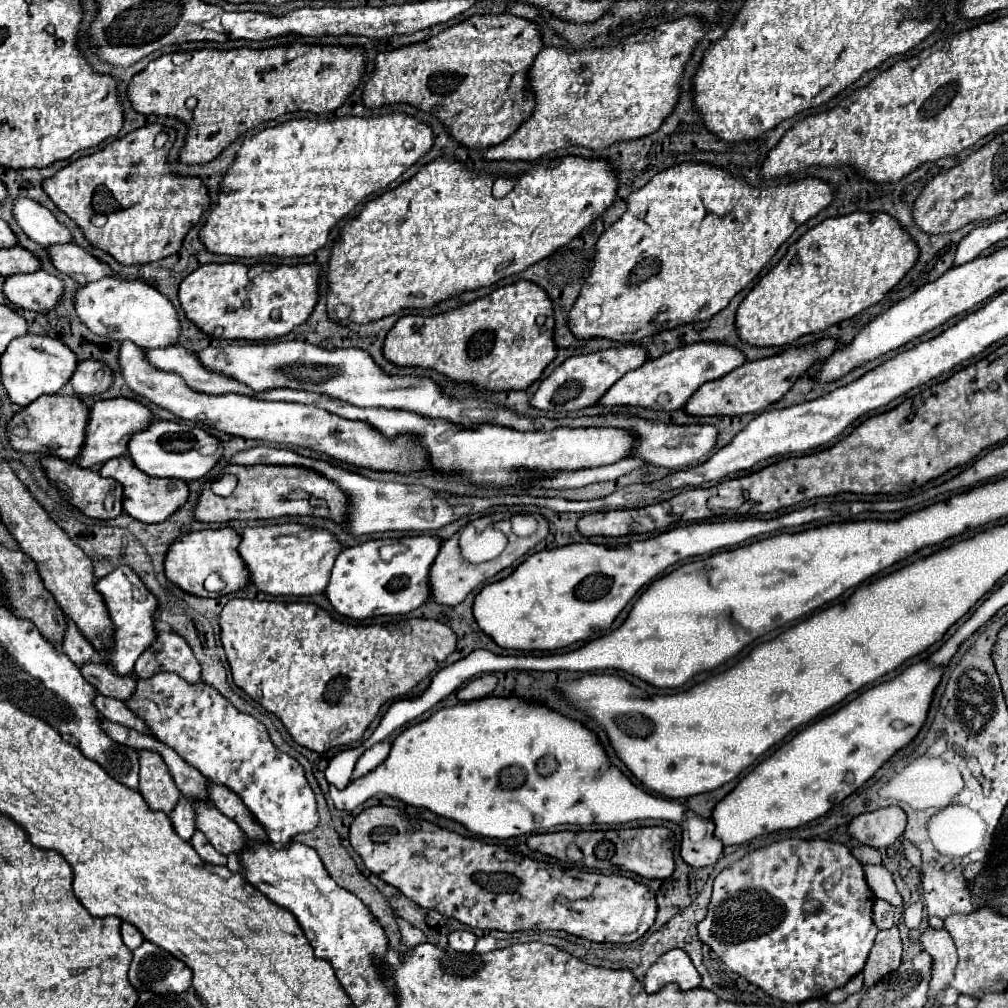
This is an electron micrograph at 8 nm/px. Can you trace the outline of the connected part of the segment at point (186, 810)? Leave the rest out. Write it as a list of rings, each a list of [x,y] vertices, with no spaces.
[[[179,799],[177,807],[173,809],[173,813],[169,815],[171,817],[171,823],[173,823],[173,829],[185,839],[189,841],[191,835],[195,833],[195,807],[189,799]]]

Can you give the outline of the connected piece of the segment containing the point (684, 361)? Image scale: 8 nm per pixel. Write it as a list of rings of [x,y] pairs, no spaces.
[[[699,341],[691,343],[679,349],[673,349],[657,359],[645,361],[639,369],[625,373],[603,397],[601,405],[613,407],[613,405],[641,405],[641,407],[651,407],[651,409],[663,409],[663,411],[673,411],[681,409],[691,395],[707,381],[715,381],[731,373],[733,369],[741,367],[745,363],[745,355],[727,343],[719,341]]]

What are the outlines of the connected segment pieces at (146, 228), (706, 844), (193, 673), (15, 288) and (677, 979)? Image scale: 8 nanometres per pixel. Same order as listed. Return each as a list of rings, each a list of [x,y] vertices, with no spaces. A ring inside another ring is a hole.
[[[149,123],[109,143],[105,149],[69,163],[57,175],[45,179],[43,189],[51,197],[51,201],[83,229],[85,237],[93,241],[95,247],[113,255],[121,265],[143,265],[143,263],[159,261],[181,249],[181,243],[187,231],[199,223],[203,211],[209,207],[209,191],[199,177],[175,175],[169,169],[167,155],[169,155],[169,147],[175,143],[175,137],[177,137],[175,129],[159,125],[159,123]],[[159,131],[167,131],[169,139],[163,147],[157,149],[155,137]],[[93,213],[103,213],[107,217],[107,223],[103,227],[91,225],[89,217]]]
[[[709,829],[705,839],[699,843],[693,843],[689,837],[685,837],[685,851],[681,851],[685,863],[693,867],[713,867],[721,855],[723,855],[723,845],[719,845],[719,841],[709,833]]]
[[[159,633],[155,643],[137,659],[135,675],[149,679],[155,673],[175,673],[195,685],[201,681],[201,665],[189,643],[175,633]]]
[[[47,271],[9,275],[3,285],[3,293],[13,305],[35,313],[53,311],[63,297],[63,291],[65,283]]]
[[[671,949],[655,961],[645,975],[645,991],[655,993],[667,983],[677,983],[683,991],[699,987],[701,975],[693,967],[689,955],[683,949]]]

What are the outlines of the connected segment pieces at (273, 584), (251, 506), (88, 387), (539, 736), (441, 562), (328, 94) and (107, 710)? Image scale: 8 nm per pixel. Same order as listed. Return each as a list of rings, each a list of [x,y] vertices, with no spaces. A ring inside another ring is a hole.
[[[301,523],[247,527],[239,545],[239,553],[251,573],[251,583],[269,595],[315,595],[323,593],[333,561],[343,551],[343,545],[333,533],[321,527],[307,527]]]
[[[227,465],[227,473],[237,477],[237,487],[229,497],[217,497],[211,491],[211,485],[205,483],[203,493],[199,497],[195,517],[199,521],[233,521],[233,519],[275,519],[281,515],[309,515],[315,513],[319,517],[329,517],[337,523],[345,523],[349,519],[349,501],[347,495],[339,489],[337,483],[325,479],[321,473],[305,467],[281,467],[281,465]],[[291,491],[305,491],[307,495],[297,501],[285,499]]]
[[[87,359],[77,365],[69,383],[77,395],[99,395],[111,387],[113,371],[103,361]]]
[[[483,697],[483,699],[477,699],[477,701],[469,701],[469,703],[457,703],[453,707],[443,707],[439,711],[435,711],[429,719],[417,723],[417,725],[411,725],[407,727],[391,745],[391,753],[389,757],[379,765],[375,767],[373,771],[369,771],[367,775],[351,781],[345,789],[337,789],[337,787],[329,787],[329,793],[331,793],[331,801],[337,809],[355,809],[357,805],[365,803],[369,797],[377,795],[377,793],[387,793],[395,799],[401,799],[405,801],[407,805],[413,805],[413,807],[425,807],[441,817],[447,817],[447,819],[455,819],[459,823],[463,823],[471,833],[475,835],[481,835],[481,837],[491,837],[491,839],[509,839],[509,837],[517,837],[517,835],[525,835],[525,833],[535,833],[535,831],[541,831],[541,829],[549,829],[549,827],[555,827],[555,825],[565,825],[565,823],[571,823],[571,825],[591,825],[591,823],[629,823],[629,821],[635,821],[635,819],[669,819],[669,821],[675,821],[675,823],[683,823],[683,819],[687,817],[693,817],[695,813],[691,809],[687,809],[683,803],[677,803],[677,801],[661,801],[657,797],[653,797],[651,793],[645,793],[643,789],[639,789],[637,785],[633,785],[627,775],[623,775],[615,765],[609,765],[605,771],[601,771],[601,763],[609,761],[607,757],[607,751],[605,747],[601,745],[599,737],[587,729],[581,721],[577,719],[571,719],[567,715],[561,715],[559,711],[547,707],[547,705],[541,705],[541,703],[531,703],[527,699],[521,699],[521,697]]]
[[[489,515],[475,519],[473,525],[475,525],[475,529],[477,529],[479,533],[481,533],[483,529],[487,529],[487,527],[493,527],[493,529],[497,529],[497,531],[501,531],[501,533],[507,535],[507,547],[505,547],[505,551],[503,551],[499,557],[495,557],[495,559],[491,559],[491,561],[485,561],[485,563],[469,563],[467,559],[463,559],[461,547],[459,547],[459,533],[455,533],[455,535],[449,537],[447,541],[443,541],[441,551],[439,551],[439,555],[437,555],[435,563],[433,563],[431,573],[429,573],[429,575],[431,575],[429,581],[431,581],[431,585],[433,585],[433,599],[435,599],[437,603],[443,603],[443,605],[453,607],[453,605],[461,603],[475,587],[479,587],[479,585],[485,583],[487,579],[495,577],[495,575],[497,575],[499,571],[503,571],[505,567],[513,565],[519,557],[523,557],[527,551],[531,551],[537,543],[541,543],[541,541],[547,537],[547,533],[549,533],[549,521],[547,521],[547,517],[537,515],[537,519],[539,519],[539,529],[537,529],[531,537],[517,537],[517,535],[513,535],[513,533],[511,533],[509,517],[503,517],[503,519],[499,519],[499,521],[491,521]]]
[[[291,43],[291,45],[275,45],[265,49],[195,49],[191,59],[173,65],[171,57],[163,55],[151,61],[139,75],[133,77],[129,85],[129,99],[135,111],[143,115],[171,115],[179,117],[187,123],[187,145],[181,149],[183,163],[205,165],[213,161],[223,149],[227,149],[239,135],[255,129],[257,125],[271,121],[283,113],[293,111],[311,111],[325,113],[341,107],[347,97],[357,89],[361,77],[365,73],[365,49],[361,45],[309,45],[309,43]],[[189,97],[197,97],[197,107],[189,113],[185,101]]]
[[[97,695],[95,697],[95,707],[107,721],[125,725],[129,729],[135,729],[143,735],[153,737],[153,731],[149,729],[149,725],[141,717],[137,717],[131,709],[127,709],[127,705],[123,701],[117,701],[117,699],[111,699],[111,697],[105,697],[105,695]]]

